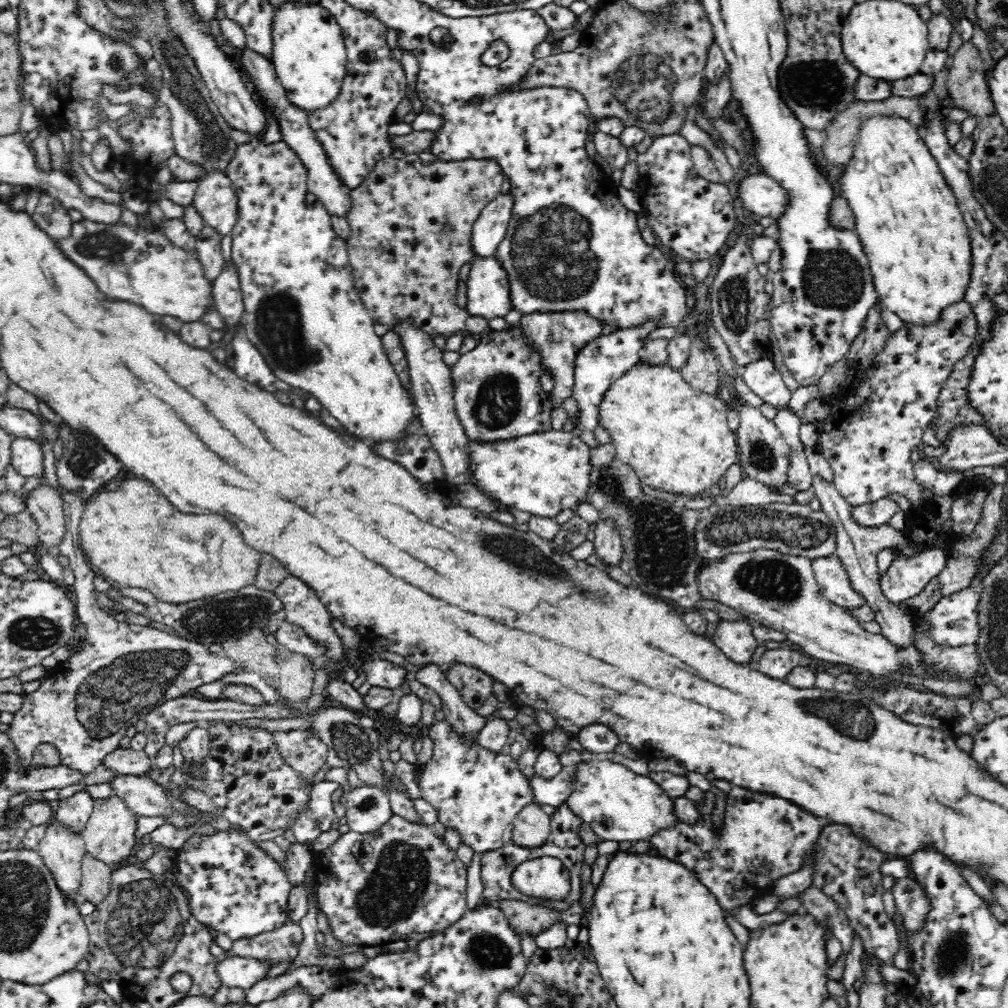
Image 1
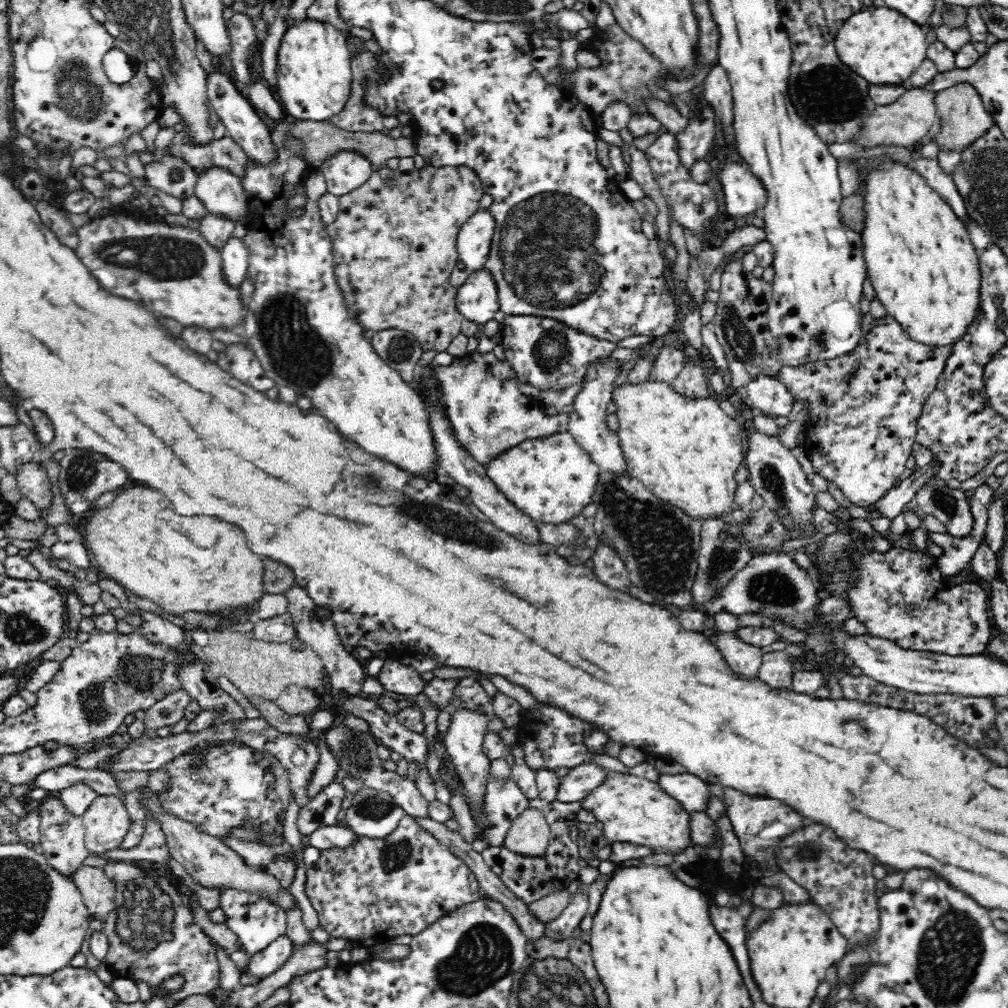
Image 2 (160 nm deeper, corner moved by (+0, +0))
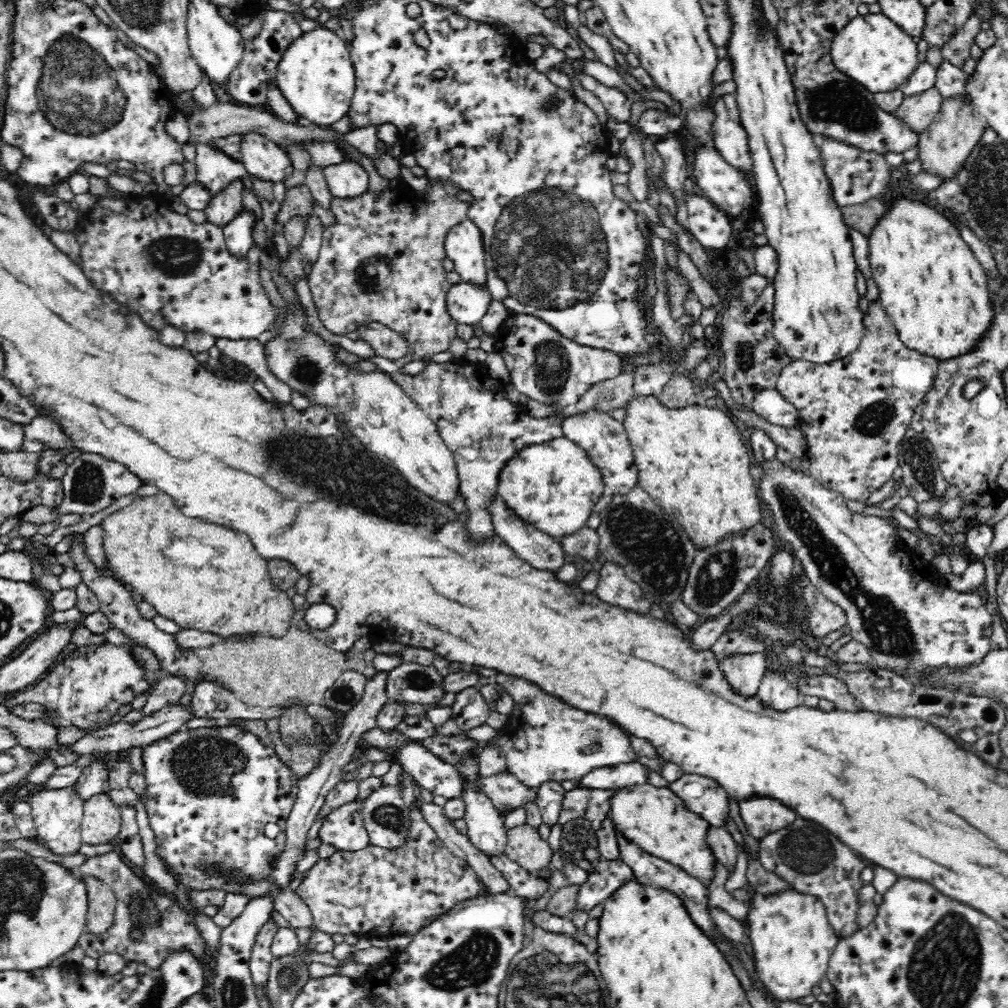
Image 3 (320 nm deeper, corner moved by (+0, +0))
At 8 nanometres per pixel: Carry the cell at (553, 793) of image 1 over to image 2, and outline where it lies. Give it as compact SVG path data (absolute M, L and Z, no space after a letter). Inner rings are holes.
M593 761L584 762L569 768L568 774L559 778L555 800L562 803L573 803L584 798L609 773Z

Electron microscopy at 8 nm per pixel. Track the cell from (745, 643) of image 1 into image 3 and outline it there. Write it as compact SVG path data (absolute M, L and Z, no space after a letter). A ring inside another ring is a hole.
M764 652L754 654L730 654L719 660L727 680L739 694L757 695L762 676L768 667Z

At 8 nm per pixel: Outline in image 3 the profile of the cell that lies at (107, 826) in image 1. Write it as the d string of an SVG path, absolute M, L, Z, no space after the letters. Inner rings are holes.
M106 792L85 800L81 824L84 842L98 846L116 840L121 830L121 815L119 806Z

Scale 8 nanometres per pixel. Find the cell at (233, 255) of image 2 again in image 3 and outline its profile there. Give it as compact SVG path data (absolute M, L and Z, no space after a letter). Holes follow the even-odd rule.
M242 213L228 226L224 226L225 249L233 258L245 258L255 242L252 239L252 230L256 224L254 217Z

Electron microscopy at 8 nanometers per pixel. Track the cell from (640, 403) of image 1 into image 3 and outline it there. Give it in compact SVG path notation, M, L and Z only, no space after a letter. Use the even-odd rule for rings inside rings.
M636 395L626 401L626 418L622 420L632 447L637 482L648 494L674 515L698 548L714 544L734 531L753 527L760 519L760 499L756 480L750 475L750 452L734 420L722 412L722 406L708 408L702 401L685 407L668 407L658 395Z

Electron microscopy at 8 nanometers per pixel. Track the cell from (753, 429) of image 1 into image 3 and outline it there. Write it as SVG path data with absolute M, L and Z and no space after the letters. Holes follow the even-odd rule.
M775 457L772 458L772 460L757 462L757 466L762 470L760 479L756 481L757 492L759 498L762 498L762 502L768 504L770 510L772 510L776 534L784 538L784 540L787 540L789 544L793 546L794 553L796 554L796 558L800 560L805 576L811 582L811 585L817 589L817 592L819 592L821 596L826 597L830 602L833 602L833 604L844 609L844 613L847 617L847 626L852 630L851 636L853 640L864 644L864 646L870 650L870 663L874 668L883 668L883 670L889 668L889 670L893 670L896 674L904 674L904 677L911 681L912 678L918 678L918 673L920 673L921 676L926 676L926 673L930 669L940 665L963 667L964 665L976 664L976 662L980 662L980 660L990 652L993 619L992 615L986 612L986 608L982 606L982 596L978 596L976 592L968 592L968 598L962 598L960 592L954 592L954 590L948 588L944 574L936 569L932 561L928 562L928 558L924 558L924 554L918 554L916 553L916 549L905 545L904 542L900 540L896 529L888 523L888 519L872 515L866 516L863 513L860 514L850 511L841 494L825 487L812 475L808 476L808 474L804 474L804 472L790 468L786 461L780 461L780 459L776 459ZM950 621L963 626L966 632L961 634L948 633L945 631L943 629L943 623Z

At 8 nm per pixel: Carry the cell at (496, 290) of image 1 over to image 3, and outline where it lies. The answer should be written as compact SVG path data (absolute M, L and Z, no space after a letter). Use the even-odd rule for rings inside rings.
M462 281L451 286L446 298L448 313L456 319L456 322L471 325L482 320L492 300L492 293L485 284Z

